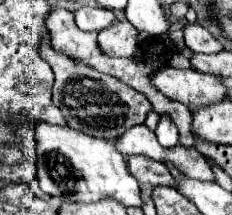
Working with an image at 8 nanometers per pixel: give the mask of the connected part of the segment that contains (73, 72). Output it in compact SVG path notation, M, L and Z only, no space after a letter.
M48 33L40 37L40 55L44 61L50 63L56 83L54 83L54 103L58 109L62 109L66 123L78 125L84 129L84 133L92 137L102 139L116 139L124 129L130 129L132 125L140 125L146 119L146 113L152 109L146 95L140 91L124 85L116 77L104 75L90 65L84 65L82 61L74 61L72 57L58 53L50 45Z

